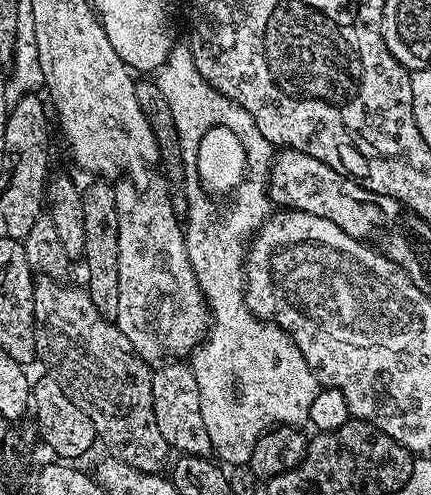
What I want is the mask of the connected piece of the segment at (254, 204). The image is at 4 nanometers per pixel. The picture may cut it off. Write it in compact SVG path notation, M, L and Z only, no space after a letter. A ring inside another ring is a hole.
M172 44L170 55L167 56L165 63L154 74L153 80L157 87L161 89L161 94L168 101L169 110L173 115L173 123L176 124L177 135L180 137L181 155L185 166L193 167L195 165L197 147L203 145L209 135L213 134L215 127L222 127L225 131L237 135L245 143L247 153L251 155L251 175L249 175L249 181L245 183L247 187L239 187L237 195L233 193L235 199L233 199L232 205L229 205L229 207L217 207L218 216L223 218L224 222L215 221L212 223L211 229L215 234L212 237L207 233L188 232L186 234L187 254L191 257L191 266L199 280L203 298L207 300L209 315L217 315L217 325L219 327L212 329L215 332L215 337L213 337L213 343L209 344L223 345L223 349L219 349L219 353L221 353L221 359L225 361L225 369L221 369L217 359L209 357L209 363L207 363L207 357L202 355L203 370L197 376L197 379L199 394L201 395L201 411L205 411L205 416L203 416L205 419L205 431L209 431L209 443L214 456L220 462L231 467L234 465L246 465L253 453L253 447L257 443L258 437L271 429L272 426L290 425L299 427L307 421L309 407L313 407L313 399L317 399L321 388L319 381L315 378L315 373L309 367L309 363L305 363L305 355L301 355L301 351L297 351L297 343L293 343L291 336L281 327L274 325L272 321L261 321L249 311L247 300L243 294L245 288L245 241L242 241L237 234L230 233L227 230L227 225L231 229L243 229L246 225L251 224L251 226L254 226L260 220L259 213L268 212L267 214L270 214L272 212L273 205L267 196L267 179L269 166L273 160L273 146L265 139L265 135L261 135L261 131L257 131L257 127L251 124L246 113L236 111L234 108L231 108L232 110L227 109L229 107L227 97L216 86L208 85L206 79L201 75L201 71L197 71L190 44ZM239 349L247 349L247 365L257 365L259 367L259 363L261 363L261 379L243 379L245 371L241 367L237 369L237 365L233 367L233 355L241 359ZM233 377L241 377L241 381L245 385L237 393L229 393Z

